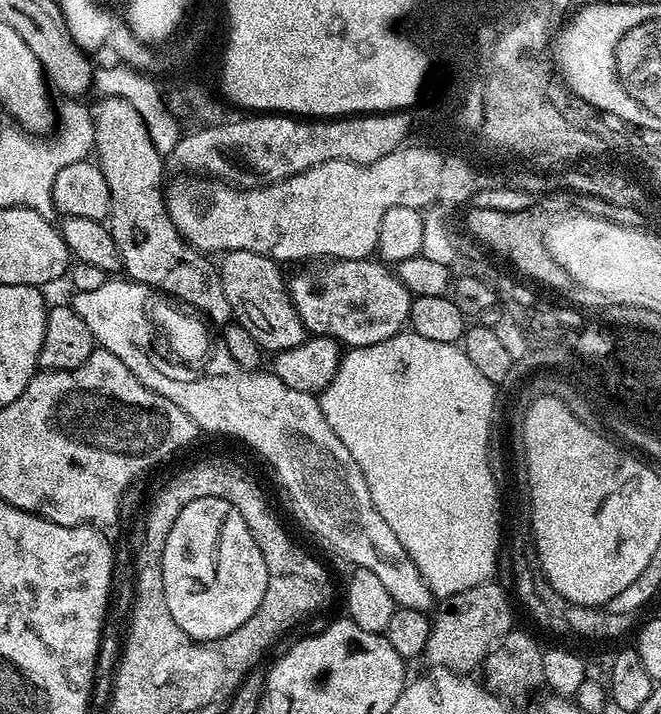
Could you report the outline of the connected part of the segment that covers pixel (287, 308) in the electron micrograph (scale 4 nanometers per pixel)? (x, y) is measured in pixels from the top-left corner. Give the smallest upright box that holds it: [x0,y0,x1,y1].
[218,250,306,354]

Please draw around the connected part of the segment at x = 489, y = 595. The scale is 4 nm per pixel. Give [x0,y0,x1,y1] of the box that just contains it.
[423,583,513,674]

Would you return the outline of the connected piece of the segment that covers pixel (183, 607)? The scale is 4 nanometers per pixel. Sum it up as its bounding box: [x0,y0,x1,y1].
[162,498,269,641]

